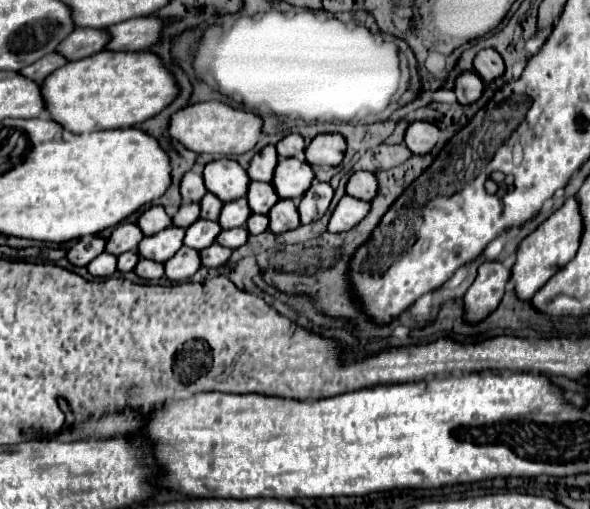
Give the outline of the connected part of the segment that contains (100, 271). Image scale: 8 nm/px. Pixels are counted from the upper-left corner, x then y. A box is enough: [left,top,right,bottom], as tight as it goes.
[88,252,116,278]

